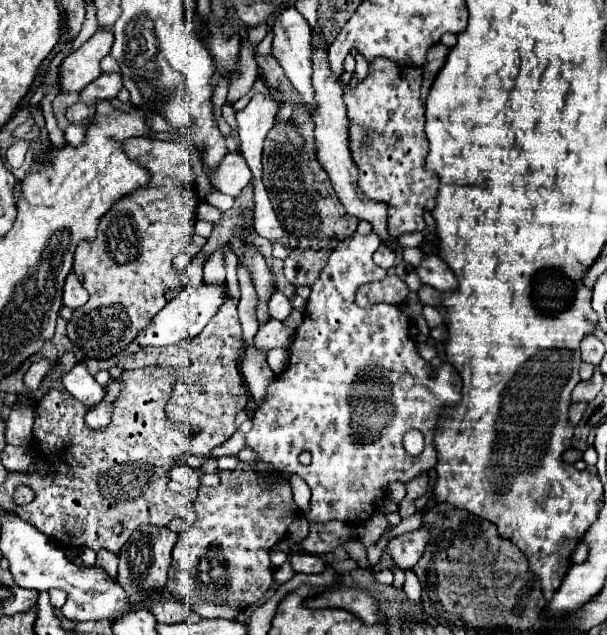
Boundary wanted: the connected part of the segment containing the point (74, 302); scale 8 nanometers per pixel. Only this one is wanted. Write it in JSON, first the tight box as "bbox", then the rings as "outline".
{"bbox":[63,273,87,309],"outline":[[[71,273],[65,281],[65,291],[63,291],[63,305],[77,309],[81,305],[87,303],[87,293],[83,289],[83,285],[77,281],[77,275]]]}

